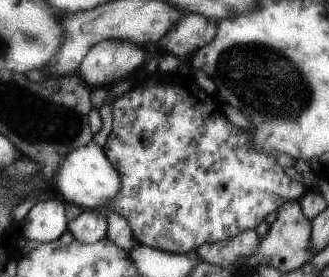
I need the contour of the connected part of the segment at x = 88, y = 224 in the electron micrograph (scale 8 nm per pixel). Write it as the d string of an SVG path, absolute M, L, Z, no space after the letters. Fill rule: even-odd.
M84 209L77 218L68 221L68 231L79 242L91 244L106 236L106 225L106 215Z

